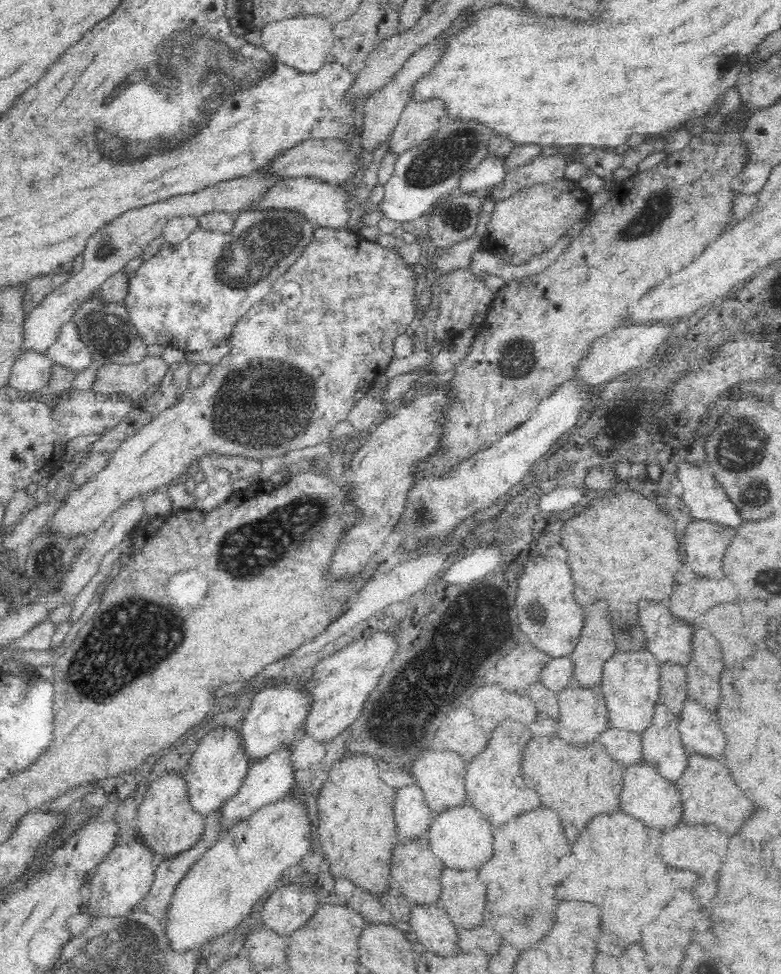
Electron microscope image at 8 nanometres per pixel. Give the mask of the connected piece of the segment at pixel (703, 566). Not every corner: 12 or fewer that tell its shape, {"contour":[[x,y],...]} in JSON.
{"contour":[[690,520],[682,536],[686,566],[710,574],[734,530]]}

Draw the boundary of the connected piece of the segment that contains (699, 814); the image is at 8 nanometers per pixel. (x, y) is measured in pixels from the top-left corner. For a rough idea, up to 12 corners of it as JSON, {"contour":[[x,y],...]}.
{"contour":[[696,752],[674,783],[682,818],[734,832],[752,802],[728,768]]}

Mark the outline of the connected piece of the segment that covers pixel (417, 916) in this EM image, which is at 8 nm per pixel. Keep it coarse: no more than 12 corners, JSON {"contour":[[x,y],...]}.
{"contour":[[434,903],[408,904],[413,940],[436,953],[456,947],[450,916]]}

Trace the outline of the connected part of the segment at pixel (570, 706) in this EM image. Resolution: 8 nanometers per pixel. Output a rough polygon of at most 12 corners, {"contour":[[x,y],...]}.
{"contour":[[599,688],[558,692],[558,734],[592,742],[610,726]]}

